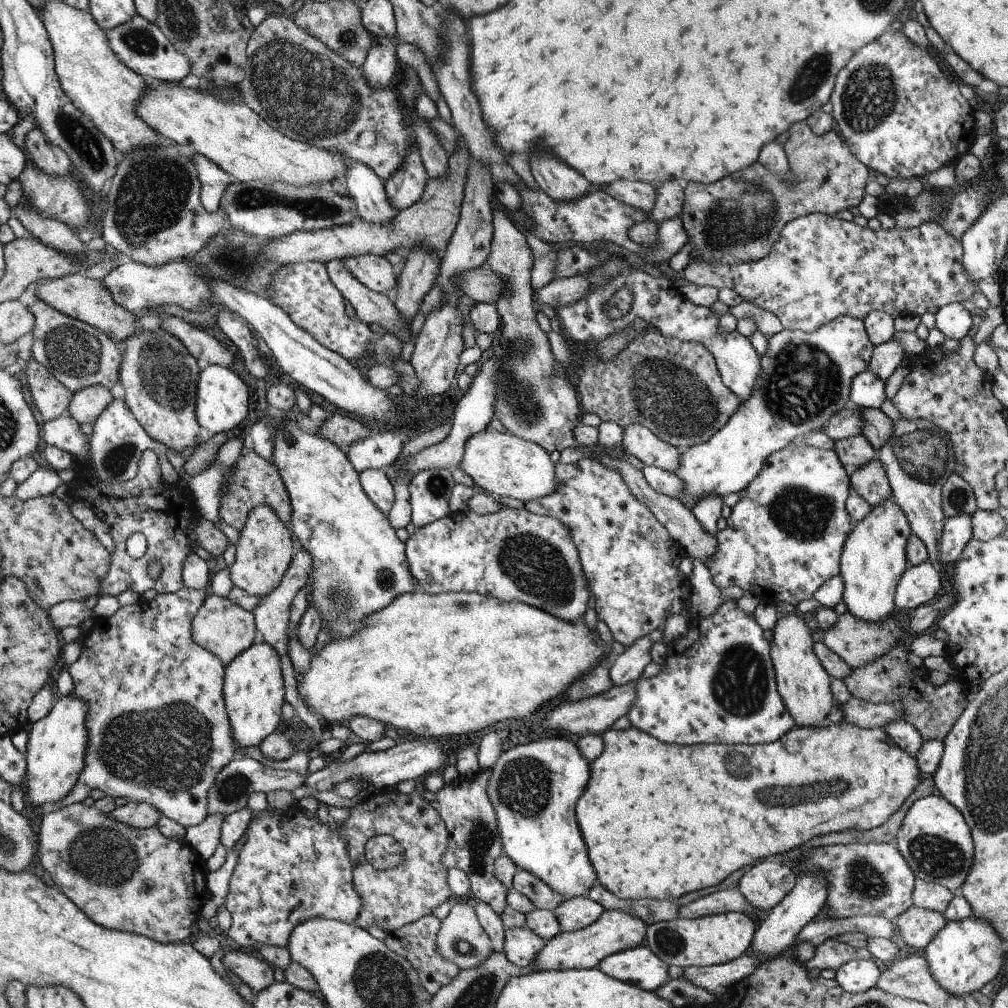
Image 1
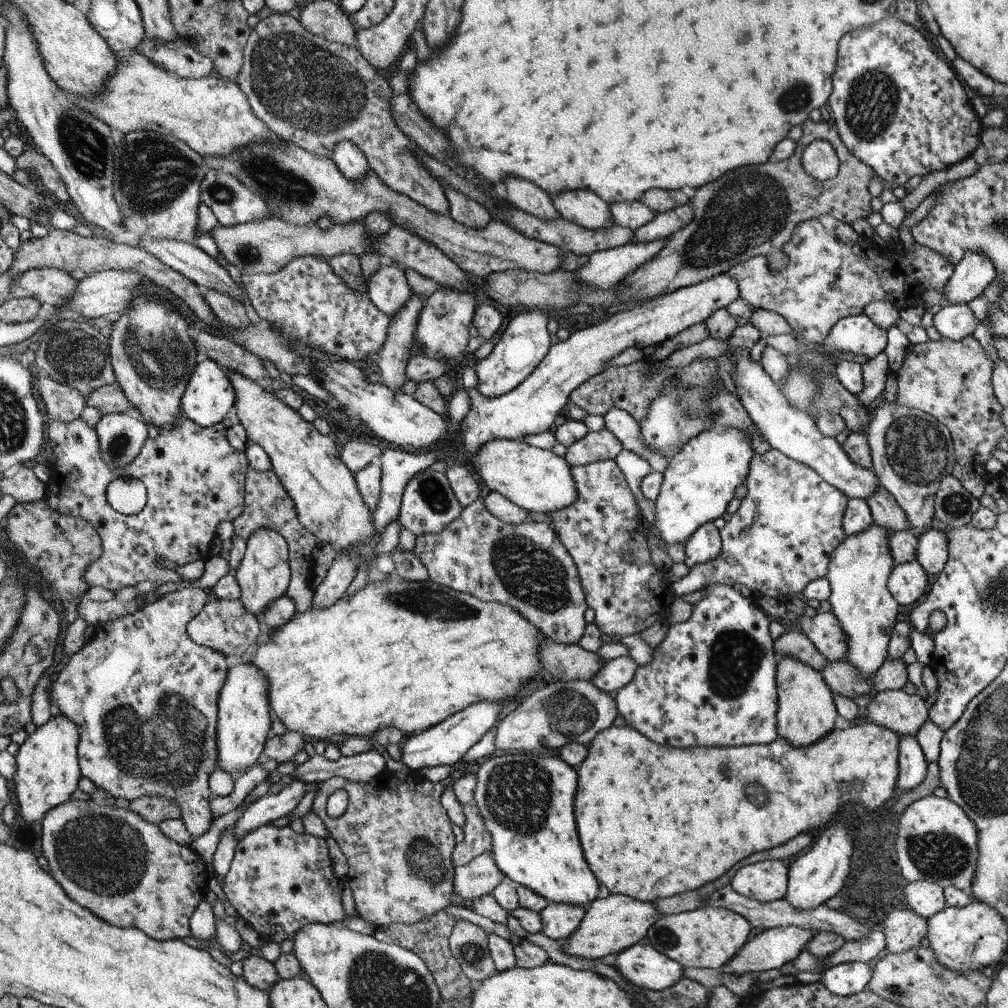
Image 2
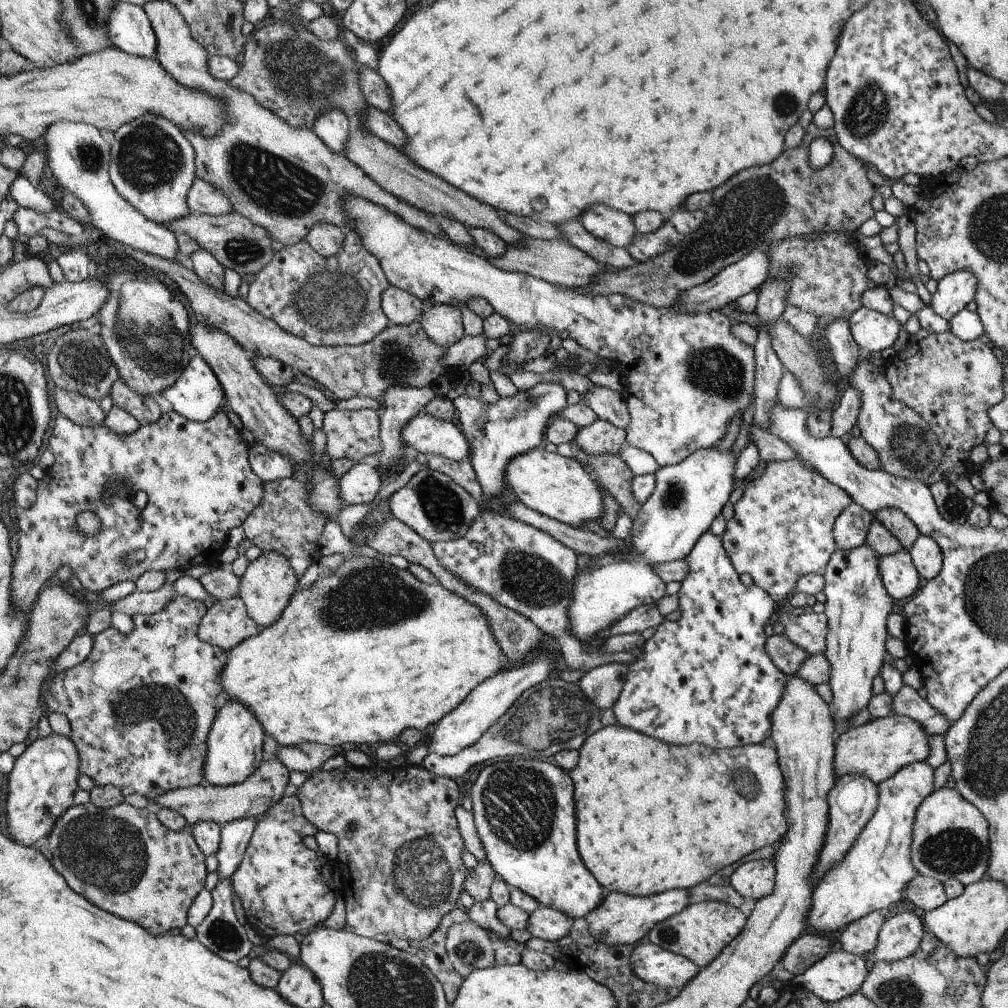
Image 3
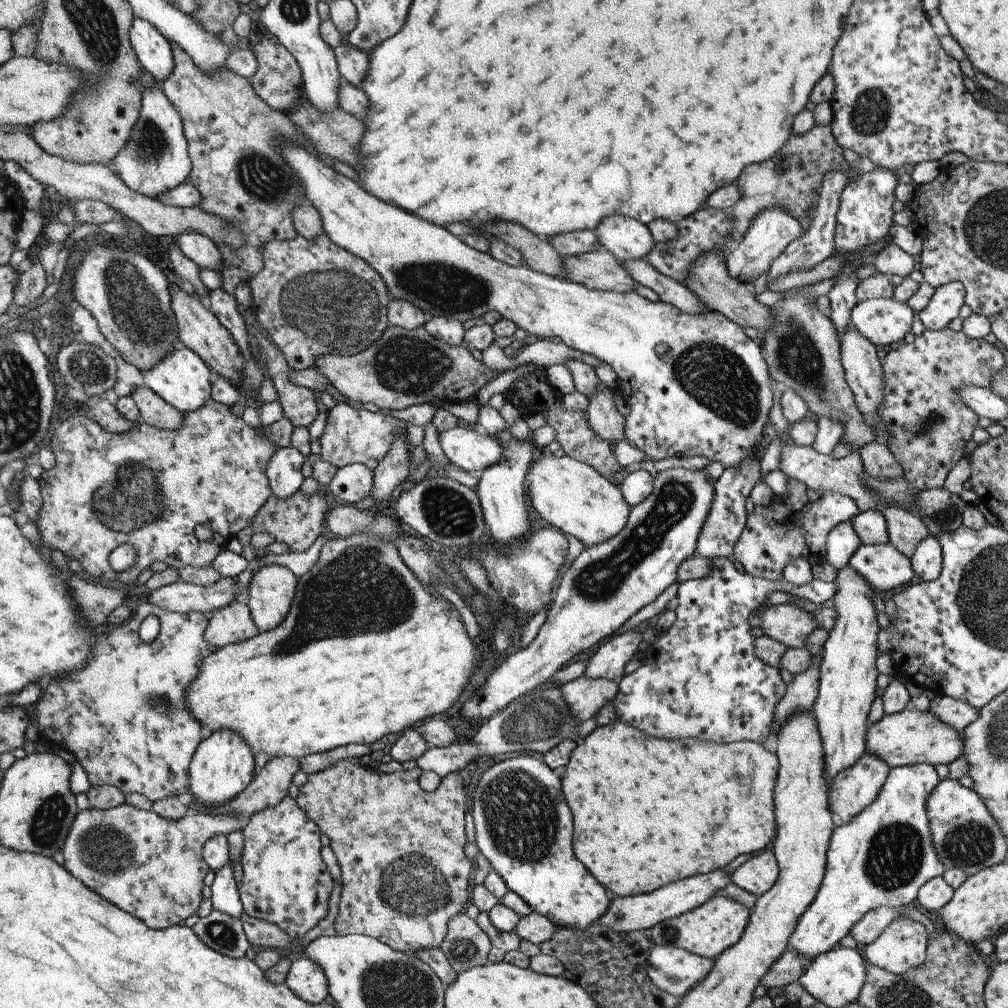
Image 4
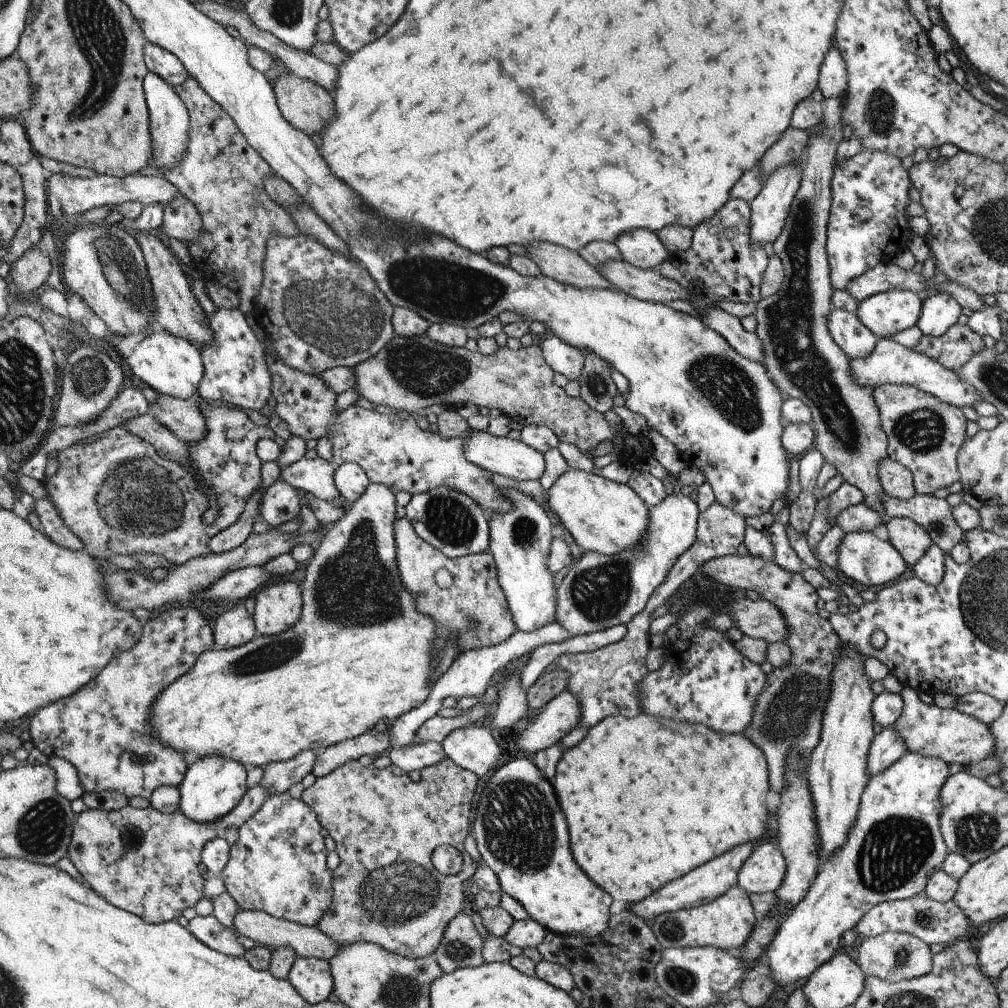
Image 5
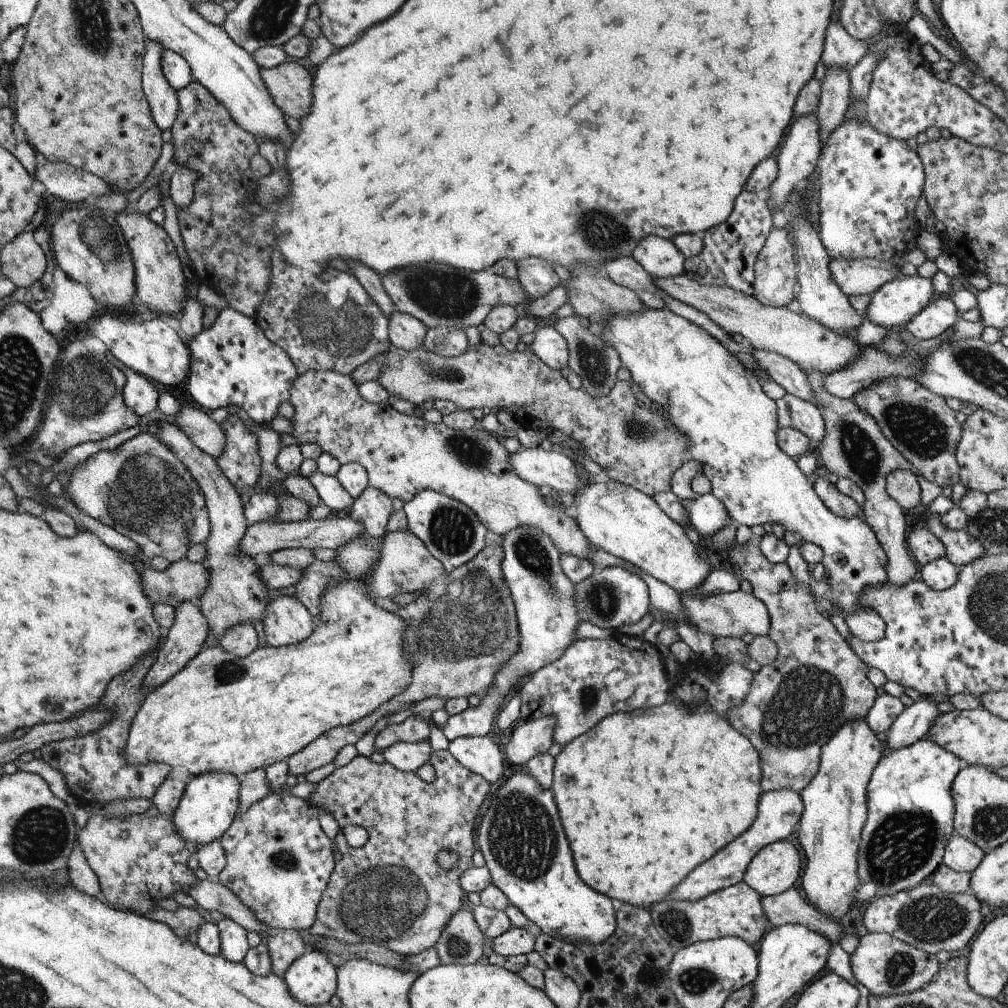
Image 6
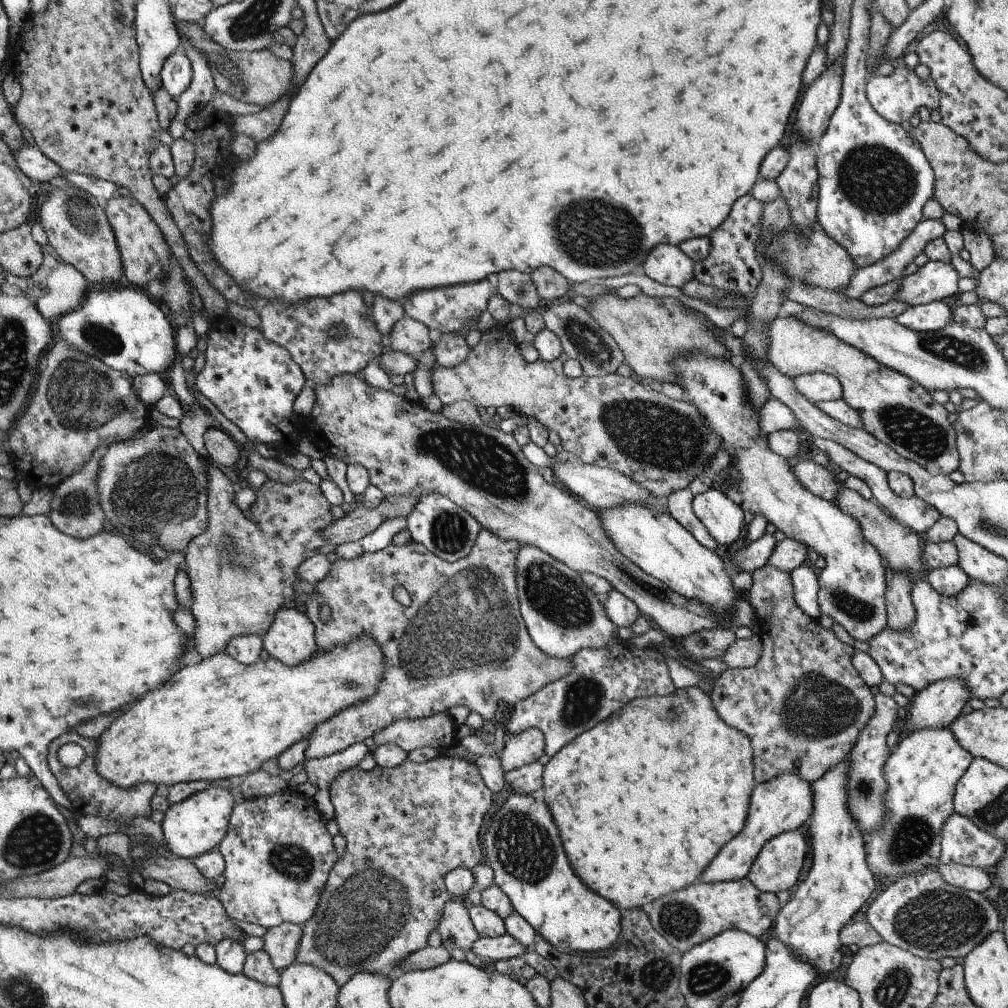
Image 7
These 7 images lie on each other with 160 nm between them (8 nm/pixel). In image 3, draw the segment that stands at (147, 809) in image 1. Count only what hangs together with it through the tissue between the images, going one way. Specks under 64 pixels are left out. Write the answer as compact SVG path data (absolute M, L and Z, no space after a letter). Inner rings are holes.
M274 756L269 760L264 759L244 783L228 786L203 783L165 792L154 800L161 809L167 808L181 814L190 826L202 821L212 821L223 826L236 819L264 815L284 796L284 787L289 783L289 772L287 766Z

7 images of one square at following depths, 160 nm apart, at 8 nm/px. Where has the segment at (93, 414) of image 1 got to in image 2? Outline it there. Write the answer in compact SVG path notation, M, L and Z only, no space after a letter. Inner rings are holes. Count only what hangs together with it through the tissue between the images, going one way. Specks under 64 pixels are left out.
M117 382L97 388L92 395L85 398L85 406L92 406L103 415L108 413L128 413L143 420L140 411L129 404L126 395L122 392L121 386Z

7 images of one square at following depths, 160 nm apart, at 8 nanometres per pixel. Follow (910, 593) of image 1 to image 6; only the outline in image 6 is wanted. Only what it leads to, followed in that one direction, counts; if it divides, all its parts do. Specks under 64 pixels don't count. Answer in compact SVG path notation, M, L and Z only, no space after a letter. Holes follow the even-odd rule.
M646 307L634 314L614 315L605 320L603 328L590 322L588 326L617 350L621 367L630 372L630 380L635 383L634 389L648 396L653 406L668 416L671 423L687 436L690 456L703 466L704 476L711 482L711 493L724 503L732 520L738 526L746 524L749 527L777 522L785 530L796 534L802 542L817 544L823 550L825 579L831 586L826 597L833 604L833 610L844 618L854 637L866 642L882 640L885 635L884 620L871 608L866 609L859 602L859 596L866 587L882 586L887 582L886 552L864 518L856 516L845 519L830 512L816 494L809 478L800 470L797 461L778 446L777 432L780 426L777 404L764 393L759 378L704 328L677 315L668 307Z

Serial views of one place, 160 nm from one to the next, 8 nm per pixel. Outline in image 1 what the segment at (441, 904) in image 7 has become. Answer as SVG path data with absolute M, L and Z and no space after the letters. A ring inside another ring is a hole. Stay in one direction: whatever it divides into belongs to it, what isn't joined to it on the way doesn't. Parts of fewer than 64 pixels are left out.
M419 787L413 793L402 795L395 788L376 790L358 806L350 808L351 816L342 823L341 835L349 844L349 855L353 861L353 883L364 900L363 909L357 920L358 926L363 929L367 929L368 926L378 926L386 933L396 931L408 923L432 914L430 910L436 904L448 901L451 888L449 882L446 882L446 867L442 858L448 850L450 832L437 810L420 796L421 791L422 788ZM378 835L392 835L402 845L405 860L400 866L381 871L376 870L366 860L365 844L370 838Z

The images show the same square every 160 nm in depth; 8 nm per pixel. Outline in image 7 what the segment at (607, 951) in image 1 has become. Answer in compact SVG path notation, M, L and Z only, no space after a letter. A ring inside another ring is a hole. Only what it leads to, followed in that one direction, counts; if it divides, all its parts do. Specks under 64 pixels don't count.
M784 773L765 783L757 783L750 797L744 828L729 840L702 871L699 882L714 883L747 878L753 860L771 838L803 826L813 809L811 783L796 773Z

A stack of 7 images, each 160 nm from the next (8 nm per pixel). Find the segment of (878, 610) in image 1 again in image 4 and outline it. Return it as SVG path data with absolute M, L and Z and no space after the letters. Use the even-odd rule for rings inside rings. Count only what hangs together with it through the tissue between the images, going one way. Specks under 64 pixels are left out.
M849 562L837 570L834 582L836 594L833 596L833 607L836 610L836 620L823 644L819 693L812 708L822 737L828 787L834 776L851 767L865 754L868 715L878 688L876 658L880 655L878 633L881 629L876 619L879 612L872 603L875 591Z

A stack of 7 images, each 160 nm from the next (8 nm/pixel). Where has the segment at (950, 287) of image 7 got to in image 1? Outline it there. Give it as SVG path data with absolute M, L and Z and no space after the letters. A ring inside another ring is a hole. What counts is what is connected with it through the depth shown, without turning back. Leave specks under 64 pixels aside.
M848 315L839 316L816 331L784 329L769 338L768 351L759 355L760 370L751 395L740 402L728 422L702 444L691 446L683 455L675 473L685 484L685 496L680 500L692 509L704 495L738 493L759 475L768 456L796 442L801 436L822 431L838 412L851 407L853 378L869 368L873 344L862 320Z

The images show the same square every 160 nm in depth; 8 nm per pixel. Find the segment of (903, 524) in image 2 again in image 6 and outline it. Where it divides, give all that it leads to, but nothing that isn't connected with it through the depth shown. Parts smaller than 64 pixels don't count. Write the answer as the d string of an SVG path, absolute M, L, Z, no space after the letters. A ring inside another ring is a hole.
M911 524L907 530L906 542L912 558L923 566L946 554L942 541L922 524Z

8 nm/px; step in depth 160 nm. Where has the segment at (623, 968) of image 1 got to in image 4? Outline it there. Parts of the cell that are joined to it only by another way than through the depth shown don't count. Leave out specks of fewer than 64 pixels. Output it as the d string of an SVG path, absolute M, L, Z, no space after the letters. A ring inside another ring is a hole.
M652 946L647 958L648 966L646 966L646 974L650 976L650 980L663 990L677 997L684 997L686 993L699 983L713 969L713 959L698 956L684 949L676 947Z

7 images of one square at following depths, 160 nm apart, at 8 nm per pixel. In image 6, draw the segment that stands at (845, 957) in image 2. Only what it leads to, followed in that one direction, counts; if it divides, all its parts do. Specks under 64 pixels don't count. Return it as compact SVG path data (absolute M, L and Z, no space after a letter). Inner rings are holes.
M930 881L916 885L909 891L902 891L892 896L880 897L870 903L864 912L863 923L868 933L888 933L907 942L920 950L934 955L937 952L960 954L969 946L978 934L984 917L981 902L969 891L963 893L947 893Z

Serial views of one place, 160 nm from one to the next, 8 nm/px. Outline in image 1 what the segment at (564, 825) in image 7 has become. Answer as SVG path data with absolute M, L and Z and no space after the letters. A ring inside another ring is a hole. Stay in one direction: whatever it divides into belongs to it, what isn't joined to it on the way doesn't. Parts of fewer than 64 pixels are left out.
M846 720L840 723L830 723L821 727L796 726L789 730L782 738L773 743L761 745L729 745L726 743L686 745L668 744L659 741L655 736L643 730L630 727L625 730L606 730L603 734L603 753L591 762L591 773L586 790L580 795L576 803L578 826L582 838L589 852L589 860L597 874L597 882L618 898L656 899L674 901L688 892L712 888L726 880L732 872L744 868L746 864L754 864L758 860L773 858L802 846L808 840L830 834L842 832L850 828L870 830L884 824L914 792L914 789L924 779L925 775L918 766L917 756L913 757L903 751L890 735L882 728L861 729Z

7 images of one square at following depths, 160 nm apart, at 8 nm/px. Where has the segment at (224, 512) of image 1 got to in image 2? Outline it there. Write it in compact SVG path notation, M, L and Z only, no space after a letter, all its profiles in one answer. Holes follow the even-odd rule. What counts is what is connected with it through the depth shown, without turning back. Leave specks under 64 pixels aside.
M248 464L244 502L242 514L231 522L235 528L235 534L248 540L256 529L268 526L285 537L289 545L289 564L292 566L292 582L286 595L294 601L296 613L306 612L311 608L314 596L311 578L316 550L320 547L317 538L298 520L294 501L272 469L262 472Z

